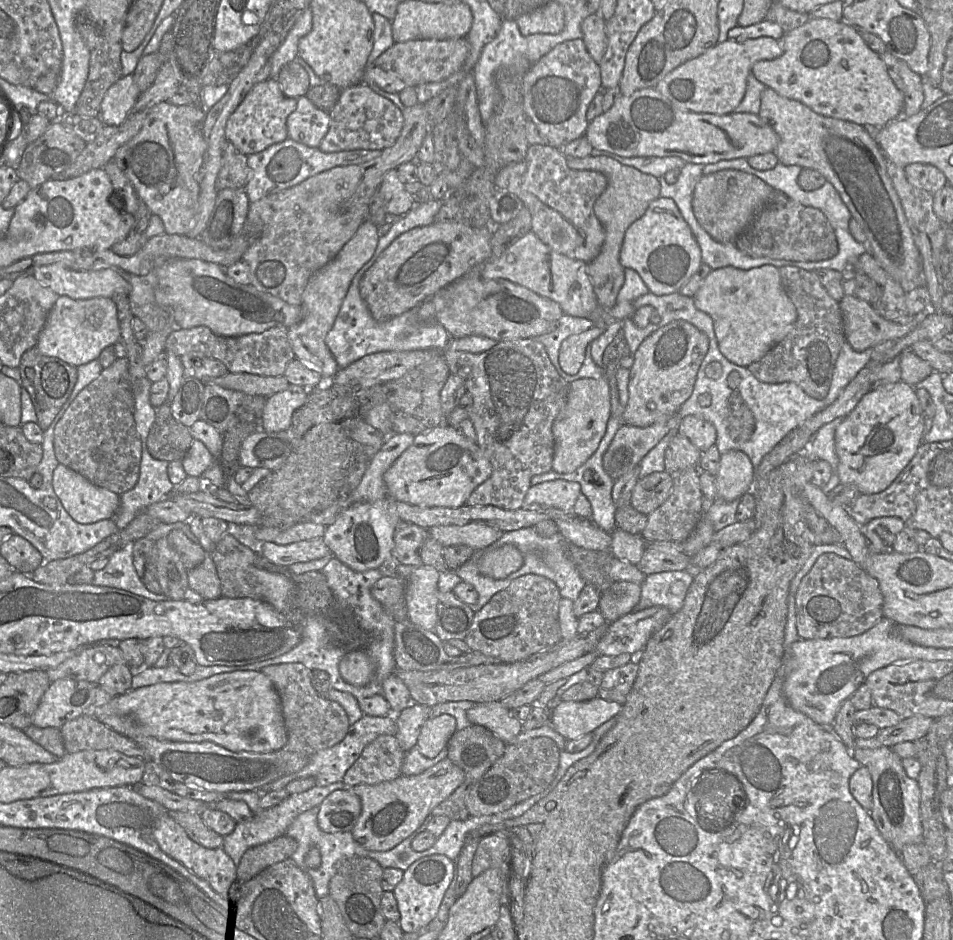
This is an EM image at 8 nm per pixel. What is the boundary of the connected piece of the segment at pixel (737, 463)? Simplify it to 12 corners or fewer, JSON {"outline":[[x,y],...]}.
{"outline":[[738,450],[721,455],[717,498],[731,502],[751,492],[755,469]]}

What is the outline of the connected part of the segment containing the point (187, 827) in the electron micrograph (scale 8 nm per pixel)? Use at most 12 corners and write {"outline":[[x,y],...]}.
{"outline":[[168,810],[188,837],[222,848],[223,837],[197,813]]}

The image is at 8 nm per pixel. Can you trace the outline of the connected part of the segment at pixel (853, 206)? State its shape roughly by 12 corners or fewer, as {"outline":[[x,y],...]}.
{"outline":[[766,87],[783,165],[821,173],[908,293],[923,261],[874,130]]}

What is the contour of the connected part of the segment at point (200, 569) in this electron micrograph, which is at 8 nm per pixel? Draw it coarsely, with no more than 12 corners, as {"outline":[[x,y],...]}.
{"outline":[[211,556],[188,571],[188,586],[204,600],[221,597]]}

